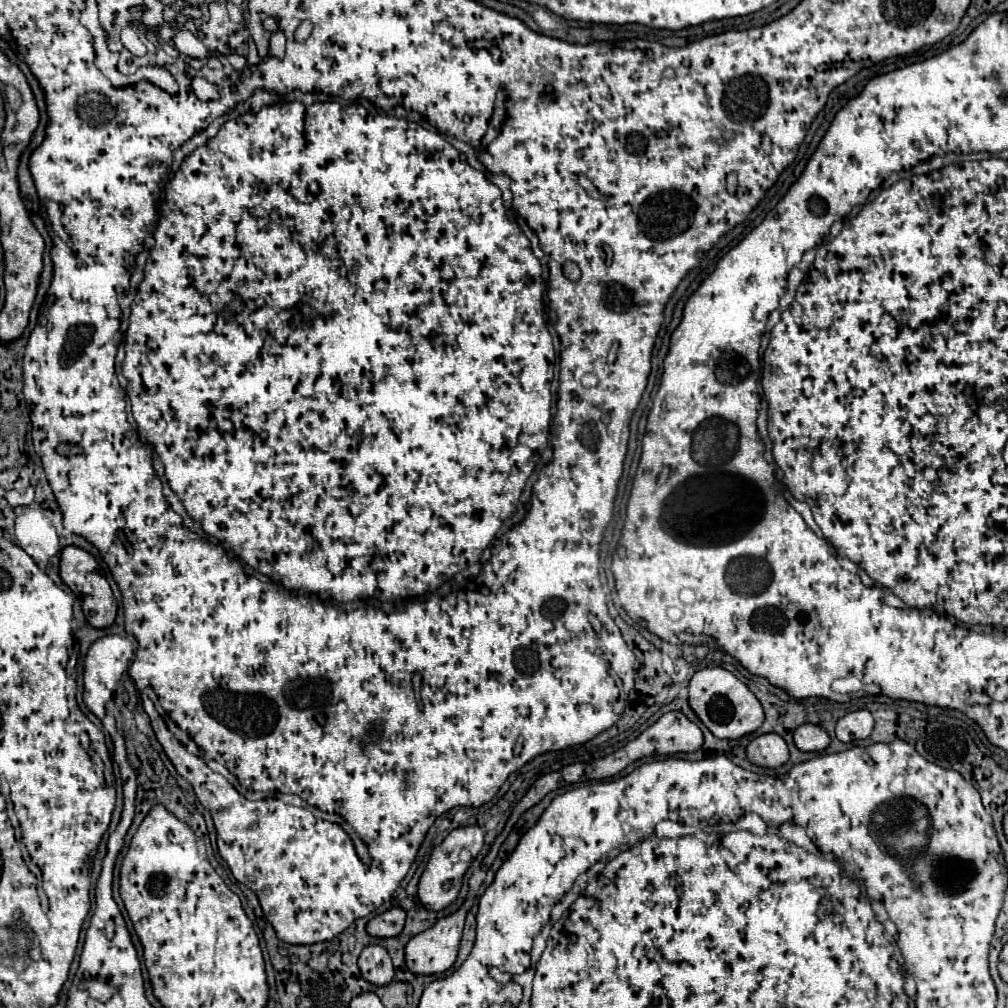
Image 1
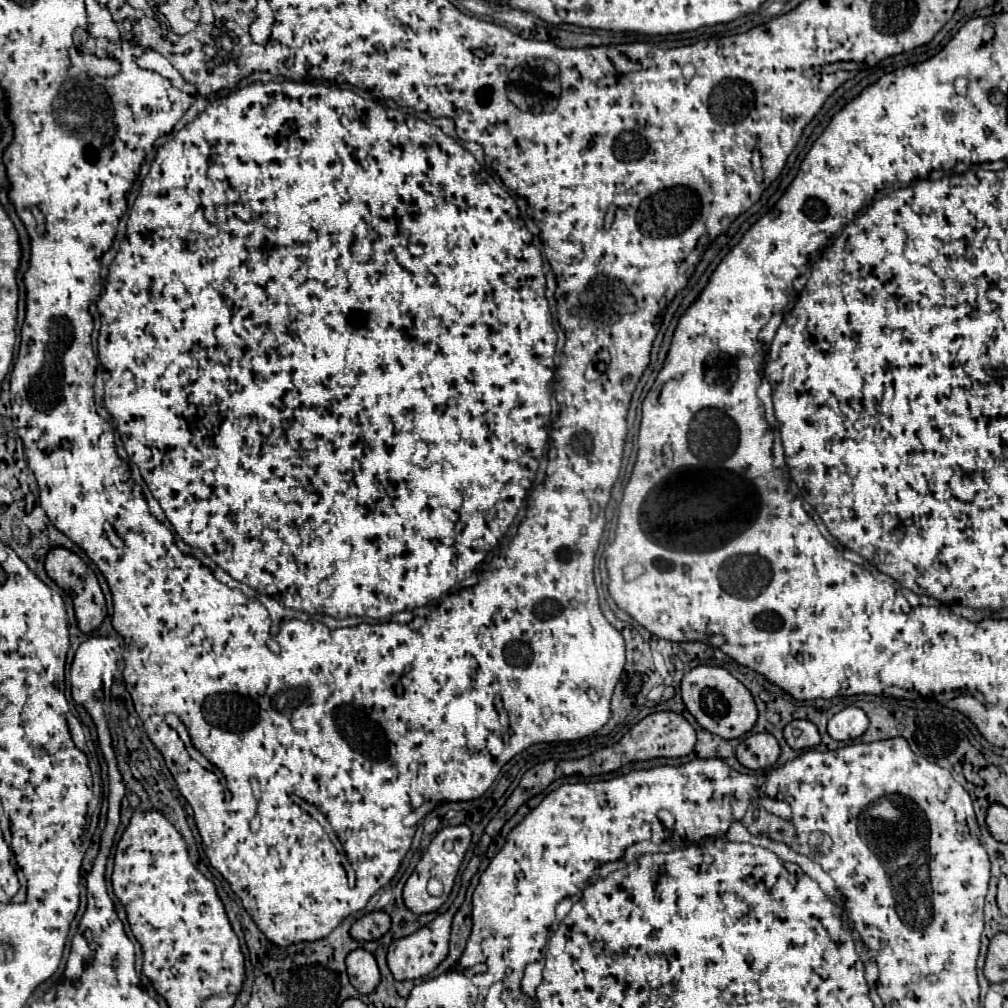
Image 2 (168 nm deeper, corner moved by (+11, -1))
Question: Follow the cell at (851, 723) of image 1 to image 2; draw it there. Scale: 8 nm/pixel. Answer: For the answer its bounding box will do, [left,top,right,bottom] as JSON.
[828,707,868,741]

